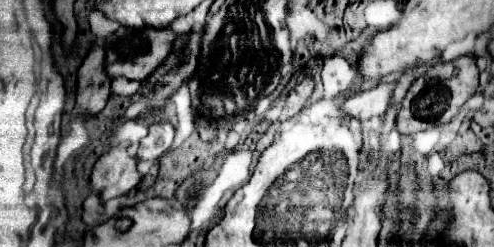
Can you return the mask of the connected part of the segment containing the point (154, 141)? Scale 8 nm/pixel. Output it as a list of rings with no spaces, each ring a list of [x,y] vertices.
[[[167,122],[151,124],[149,126],[149,134],[139,144],[137,160],[139,162],[147,162],[147,160],[161,158],[167,152],[167,148],[171,146],[173,136],[175,136],[175,130],[173,130],[171,124],[167,124]]]

